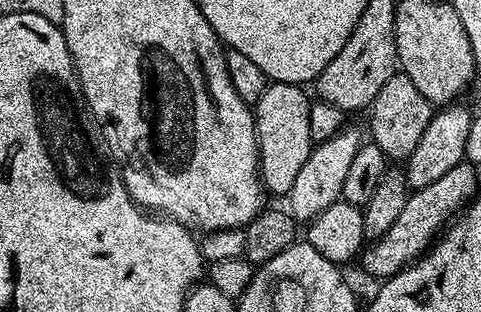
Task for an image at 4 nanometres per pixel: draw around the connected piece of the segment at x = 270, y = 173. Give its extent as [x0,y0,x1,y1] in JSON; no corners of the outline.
[254,82,314,196]

